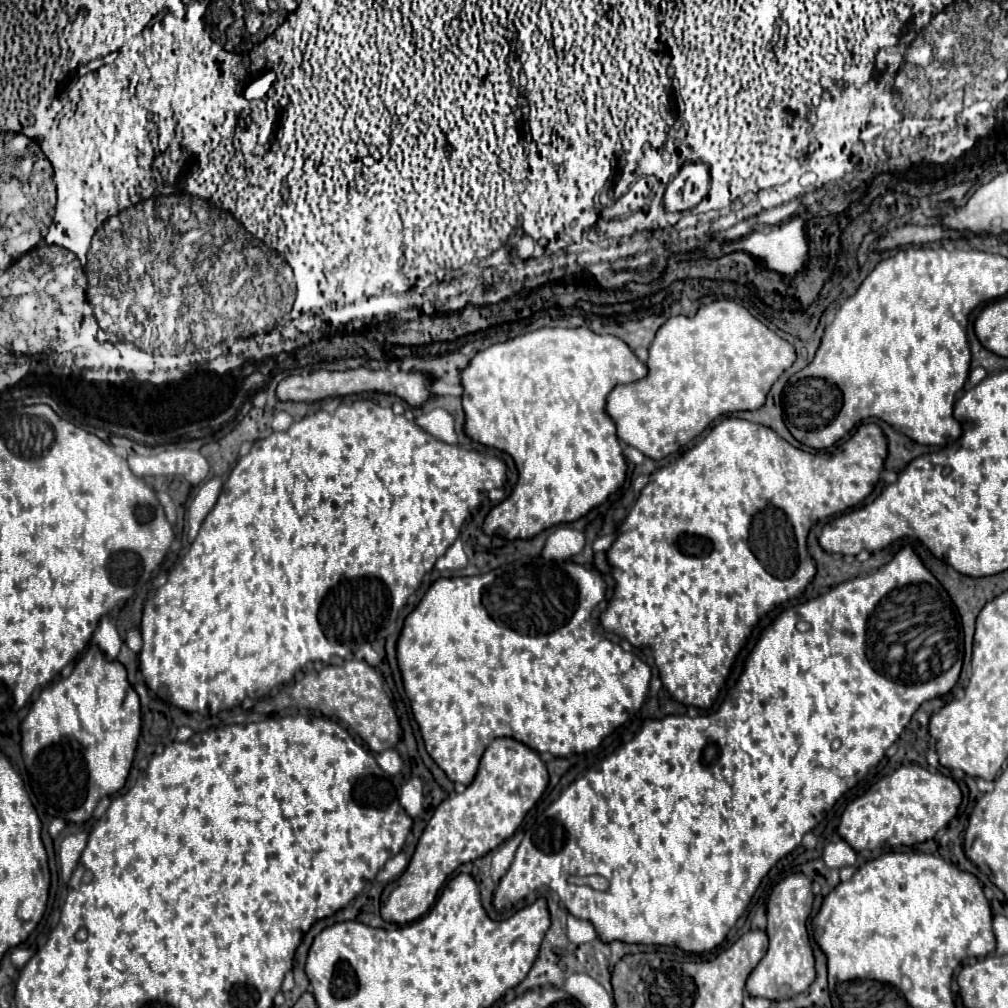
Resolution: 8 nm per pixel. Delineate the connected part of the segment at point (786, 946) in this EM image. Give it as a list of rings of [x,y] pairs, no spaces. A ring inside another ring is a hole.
[[[793,873],[781,879],[767,903],[767,935],[769,949],[759,965],[747,979],[747,993],[753,997],[765,997],[771,1001],[789,999],[795,993],[805,991],[815,979],[815,959],[807,937],[807,917],[811,913],[813,893],[811,879],[803,873]]]

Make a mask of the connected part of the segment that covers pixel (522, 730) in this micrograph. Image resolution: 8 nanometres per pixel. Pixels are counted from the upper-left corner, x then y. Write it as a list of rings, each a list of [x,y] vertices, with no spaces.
[[[531,555],[529,559],[519,559],[511,565],[505,565],[505,571],[495,569],[495,571],[489,571],[485,575],[475,575],[475,577],[451,577],[451,579],[441,577],[427,589],[419,605],[407,615],[403,623],[401,635],[397,639],[397,663],[403,677],[405,693],[411,701],[415,721],[425,741],[425,749],[453,783],[459,781],[463,785],[469,785],[475,779],[485,747],[497,737],[513,737],[525,743],[527,747],[535,749],[537,753],[549,751],[551,755],[557,755],[557,757],[569,757],[569,755],[585,753],[599,747],[599,743],[609,733],[613,733],[619,725],[623,725],[627,717],[643,705],[645,695],[649,691],[649,679],[651,679],[649,665],[641,661],[635,653],[623,651],[621,645],[611,643],[609,639],[603,639],[601,635],[597,635],[591,623],[591,609],[595,609],[597,603],[603,601],[603,597],[605,597],[605,581],[601,579],[599,571],[587,569],[573,561],[561,561],[561,563],[545,561],[539,555],[537,557]]]

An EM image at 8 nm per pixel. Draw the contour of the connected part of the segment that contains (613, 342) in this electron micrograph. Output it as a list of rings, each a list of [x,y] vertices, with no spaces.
[[[543,327],[479,351],[469,361],[469,367],[461,371],[465,433],[473,441],[509,453],[523,475],[523,481],[517,481],[509,499],[489,511],[483,531],[505,539],[531,539],[543,529],[583,517],[615,493],[625,481],[627,463],[615,435],[615,425],[605,413],[605,397],[615,385],[633,383],[645,375],[645,363],[635,357],[627,343],[613,335],[597,335],[587,327]]]

